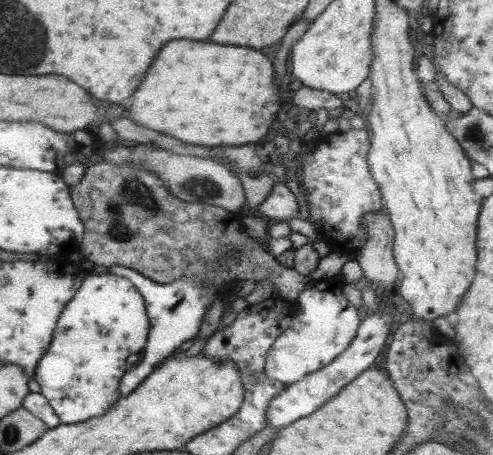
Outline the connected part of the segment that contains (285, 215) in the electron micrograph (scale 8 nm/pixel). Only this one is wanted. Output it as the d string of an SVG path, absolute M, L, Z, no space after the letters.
M278 174L270 194L257 206L259 214L270 221L287 221L299 214L296 196L286 187L283 178Z

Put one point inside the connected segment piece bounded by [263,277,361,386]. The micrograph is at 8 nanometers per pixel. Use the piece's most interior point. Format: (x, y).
(325, 323)

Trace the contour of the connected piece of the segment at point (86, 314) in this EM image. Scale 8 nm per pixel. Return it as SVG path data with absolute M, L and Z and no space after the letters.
M88 273L88 275L82 281L82 285L78 289L78 292L74 295L74 298L70 300L70 303L66 305L66 308L62 309L60 317L58 317L58 324L54 329L54 336L52 336L52 344L50 344L50 350L47 350L42 358L38 361L34 371L34 380L40 385L40 393L42 393L47 399L48 404L52 407L52 410L58 415L62 424L76 424L78 422L84 422L97 416L102 416L105 412L108 412L119 399L120 379L126 372L126 358L130 354L140 355L142 353L145 344L147 343L148 331L150 330L150 323L148 321L148 312L146 311L146 305L144 305L144 299L137 288L130 283L130 280L123 278L122 276L115 276L114 274L96 274Z

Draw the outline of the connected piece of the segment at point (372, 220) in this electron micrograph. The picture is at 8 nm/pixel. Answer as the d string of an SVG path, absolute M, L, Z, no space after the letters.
M386 212L368 213L363 222L363 228L368 233L368 240L364 244L364 248L357 254L356 260L360 263L364 277L374 284L374 287L383 287L388 289L392 287L398 276L398 266L393 256L393 243L395 232Z

